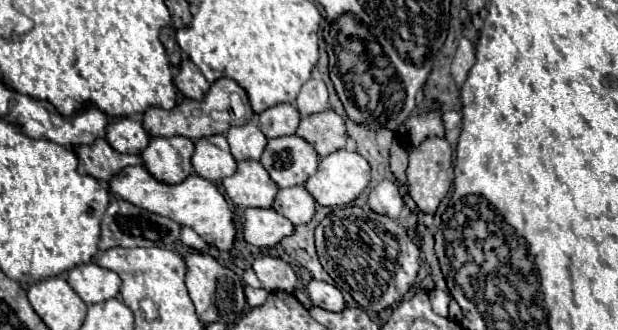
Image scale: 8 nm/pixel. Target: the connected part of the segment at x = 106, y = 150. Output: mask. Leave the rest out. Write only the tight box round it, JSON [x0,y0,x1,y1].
[74,137,142,181]

